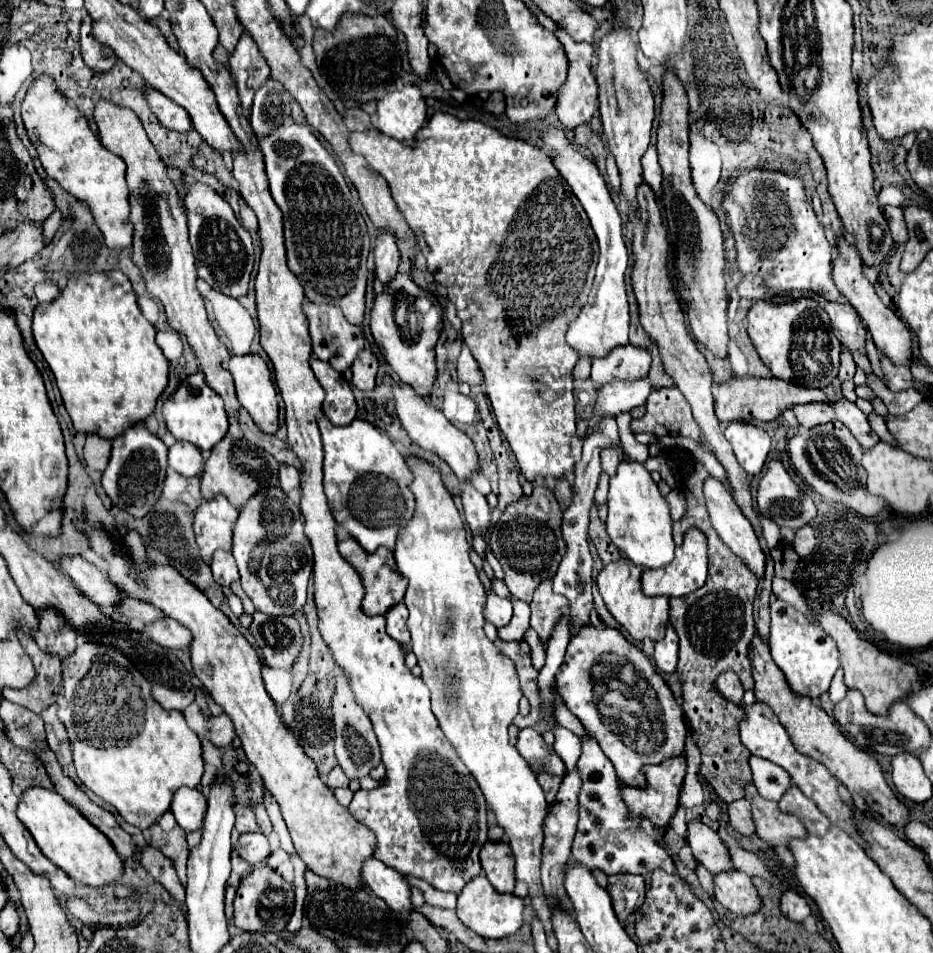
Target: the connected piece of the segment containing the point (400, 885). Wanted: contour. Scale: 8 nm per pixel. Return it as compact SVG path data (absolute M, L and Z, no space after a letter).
M370 857L364 861L362 865L362 873L360 873L362 885L366 889L370 889L374 895L378 895L380 899L384 899L388 903L388 907L392 907L392 911L410 911L412 903L410 903L410 885L404 881L404 877L386 867L382 861Z

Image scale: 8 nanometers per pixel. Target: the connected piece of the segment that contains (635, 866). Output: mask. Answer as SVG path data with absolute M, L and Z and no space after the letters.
M588 733L588 741L582 743L578 771L582 777L580 821L572 843L572 857L584 863L588 869L602 869L606 875L638 873L646 877L646 875L652 875L656 869L676 875L672 857L658 843L654 843L636 821L628 817L626 807L620 799L618 777L614 773L614 767L600 751L598 743L592 741L590 733Z

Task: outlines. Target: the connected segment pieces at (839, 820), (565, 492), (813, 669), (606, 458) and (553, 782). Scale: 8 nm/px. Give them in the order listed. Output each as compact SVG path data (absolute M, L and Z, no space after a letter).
M754 701L752 705L742 705L742 709L744 709L744 717L742 717L742 721L740 721L740 739L742 739L744 747L746 747L752 755L758 755L758 757L762 757L762 759L768 759L768 761L780 765L784 771L788 771L792 783L794 783L808 799L812 799L812 801L818 805L818 809L820 809L832 823L836 823L836 825L840 825L840 827L844 827L844 829L854 829L852 809L848 807L848 803L844 803L844 799L842 799L842 795L840 795L840 791L838 791L838 781L836 781L836 777L832 777L830 771L828 771L822 763L814 761L812 757L802 755L802 753L798 753L798 751L794 749L794 745L792 745L792 741L790 741L786 729L782 727L782 723L776 719L774 711L772 711L766 703Z
M560 479L560 481L556 483L554 495L556 495L562 511L566 511L566 509L572 505L572 487L570 487L570 483L568 483L566 479Z
M774 599L770 605L772 611L772 631L770 631L770 653L774 663L784 671L788 685L794 693L806 695L810 699L818 699L828 691L830 681L840 665L840 655L836 643L822 631L820 625L812 623L800 611L790 607L788 603Z
M612 449L602 451L602 453L600 453L600 459L602 459L602 471L608 473L608 477L614 477L614 475L616 475L616 467L620 465L622 457L624 457L622 451L612 451Z
M538 775L538 783L542 785L544 793L546 793L546 801L552 805L554 803L554 797L558 793L558 787L560 787L560 781L562 777L552 777L552 775Z

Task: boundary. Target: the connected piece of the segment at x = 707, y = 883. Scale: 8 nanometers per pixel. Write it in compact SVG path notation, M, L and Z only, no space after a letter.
M700 863L696 865L696 875L698 875L698 881L700 881L700 885L712 895L712 873L710 871L706 871Z

